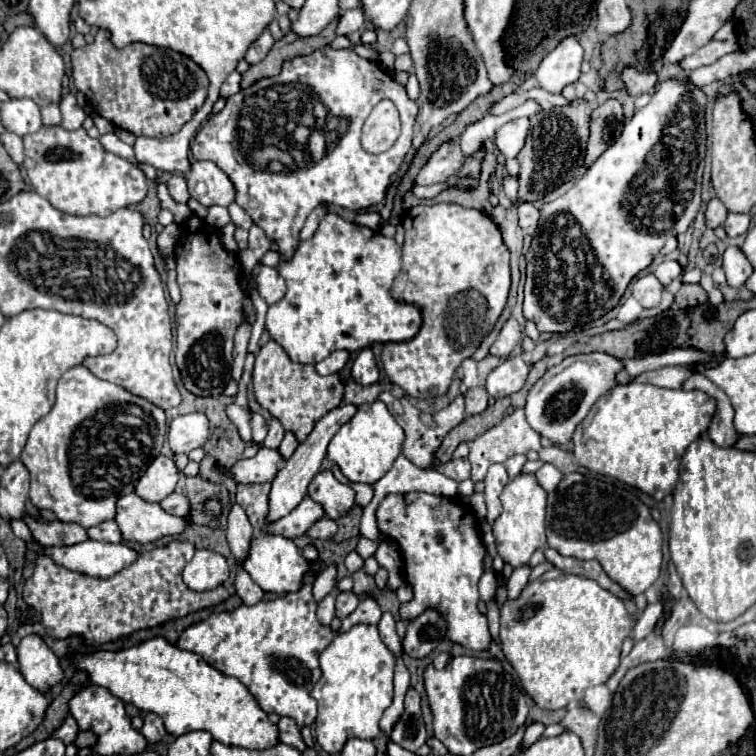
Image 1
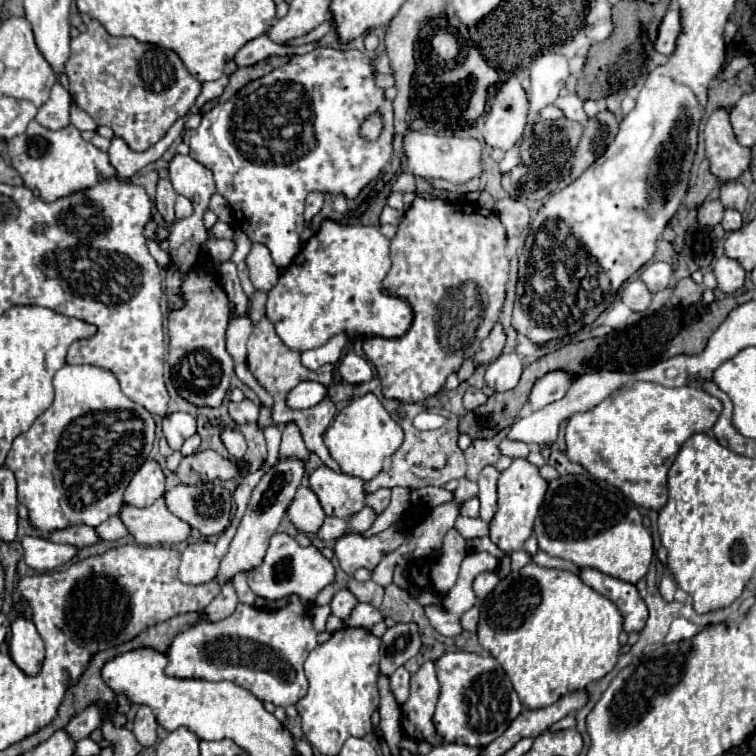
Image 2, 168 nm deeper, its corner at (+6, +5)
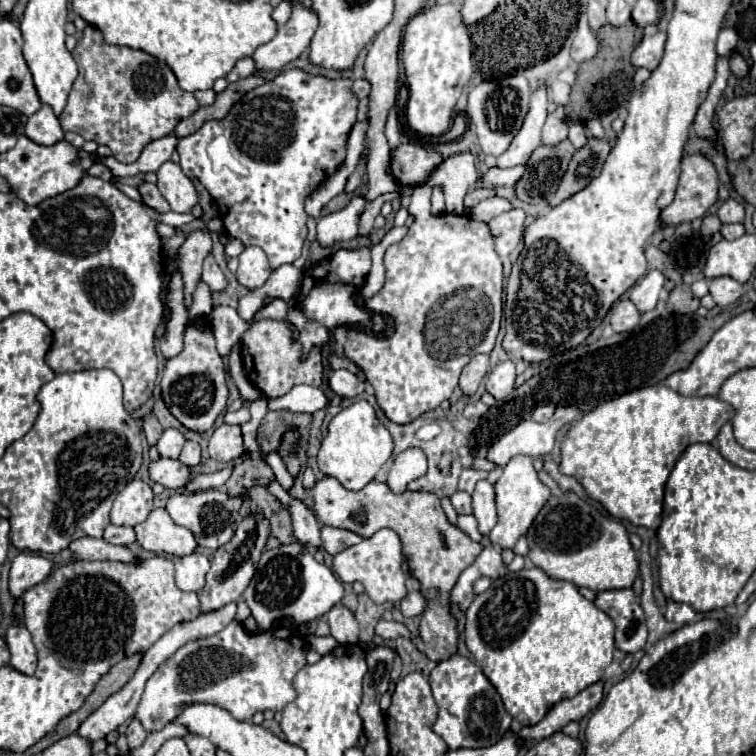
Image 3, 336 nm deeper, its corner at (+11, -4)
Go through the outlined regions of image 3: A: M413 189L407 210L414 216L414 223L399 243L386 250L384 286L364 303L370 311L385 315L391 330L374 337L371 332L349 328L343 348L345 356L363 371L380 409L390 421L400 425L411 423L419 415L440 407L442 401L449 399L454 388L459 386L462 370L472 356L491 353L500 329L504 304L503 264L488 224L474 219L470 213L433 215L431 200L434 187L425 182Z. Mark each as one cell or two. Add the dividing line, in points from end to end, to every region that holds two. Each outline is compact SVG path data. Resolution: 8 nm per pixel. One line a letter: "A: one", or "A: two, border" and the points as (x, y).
A: one

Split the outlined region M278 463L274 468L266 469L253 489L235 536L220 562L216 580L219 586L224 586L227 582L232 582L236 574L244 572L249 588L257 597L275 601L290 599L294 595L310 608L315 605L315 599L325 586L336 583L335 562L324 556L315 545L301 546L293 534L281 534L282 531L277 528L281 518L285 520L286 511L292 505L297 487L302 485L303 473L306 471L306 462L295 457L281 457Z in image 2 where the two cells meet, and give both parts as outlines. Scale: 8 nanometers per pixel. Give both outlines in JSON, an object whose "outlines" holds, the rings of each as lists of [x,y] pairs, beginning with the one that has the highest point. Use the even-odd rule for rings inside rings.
{"outlines":[[[[281,457],[278,463],[274,468],[269,467],[266,469],[261,480],[253,489],[253,493],[251,493],[251,499],[247,504],[245,513],[240,518],[235,536],[233,536],[233,540],[229,543],[225,557],[220,562],[216,576],[219,586],[232,582],[233,577],[240,572],[248,573],[257,568],[257,566],[260,566],[267,547],[269,547],[271,537],[279,532],[280,528],[277,528],[277,526],[279,526],[281,518],[285,520],[286,511],[292,505],[297,487],[302,485],[303,473],[306,471],[306,462],[295,457]]],[[[279,531],[271,537],[260,566],[246,573],[249,588],[257,597],[265,600],[290,599],[290,596],[294,595],[305,606],[313,607],[319,592],[325,586],[336,583],[335,562],[324,556],[315,545],[301,546],[293,534],[290,533],[289,536],[289,534],[281,533],[282,531]]]]}

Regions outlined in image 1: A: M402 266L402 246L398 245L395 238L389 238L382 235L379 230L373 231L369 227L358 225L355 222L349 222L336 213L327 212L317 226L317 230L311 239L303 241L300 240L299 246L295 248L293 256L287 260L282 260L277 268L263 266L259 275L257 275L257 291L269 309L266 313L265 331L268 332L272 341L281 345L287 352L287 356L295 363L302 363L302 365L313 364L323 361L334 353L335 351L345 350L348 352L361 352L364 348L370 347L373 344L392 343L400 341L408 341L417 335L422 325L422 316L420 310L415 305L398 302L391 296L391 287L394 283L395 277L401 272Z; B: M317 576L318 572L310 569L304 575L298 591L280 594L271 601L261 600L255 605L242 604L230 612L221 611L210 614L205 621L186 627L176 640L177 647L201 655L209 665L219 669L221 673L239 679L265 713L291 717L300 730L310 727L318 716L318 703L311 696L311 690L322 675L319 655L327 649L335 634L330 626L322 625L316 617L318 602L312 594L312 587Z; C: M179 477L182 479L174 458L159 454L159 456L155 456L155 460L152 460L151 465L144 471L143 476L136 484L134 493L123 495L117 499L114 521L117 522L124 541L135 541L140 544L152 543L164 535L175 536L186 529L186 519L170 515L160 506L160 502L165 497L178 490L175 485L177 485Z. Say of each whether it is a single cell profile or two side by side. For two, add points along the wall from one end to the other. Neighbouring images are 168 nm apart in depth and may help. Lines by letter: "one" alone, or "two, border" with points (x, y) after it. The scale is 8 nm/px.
A: two, border (277, 268), (278, 274), (285, 282), (286, 291), (280, 299), (269, 306)
B: one
C: two, border (134, 493), (140, 498), (159, 504)

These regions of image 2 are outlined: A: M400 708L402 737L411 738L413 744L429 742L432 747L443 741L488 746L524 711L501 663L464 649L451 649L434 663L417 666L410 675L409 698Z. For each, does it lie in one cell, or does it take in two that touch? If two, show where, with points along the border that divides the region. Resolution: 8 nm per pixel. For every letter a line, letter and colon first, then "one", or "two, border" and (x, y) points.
A: two, border (434, 663), (439, 695), (432, 722), (444, 740)

